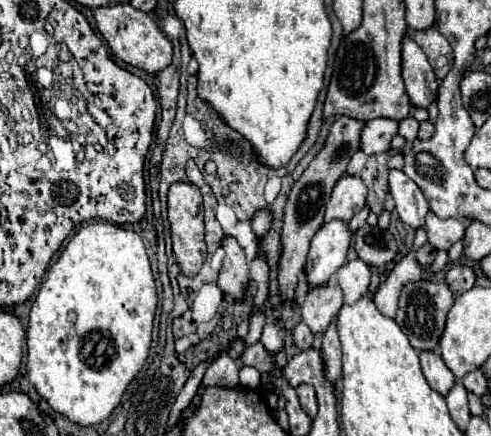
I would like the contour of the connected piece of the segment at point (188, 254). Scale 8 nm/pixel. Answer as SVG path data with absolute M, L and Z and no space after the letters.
M173 183L169 187L169 223L173 235L173 251L181 273L187 277L195 277L207 259L207 246L204 239L203 197L201 191L193 183Z

